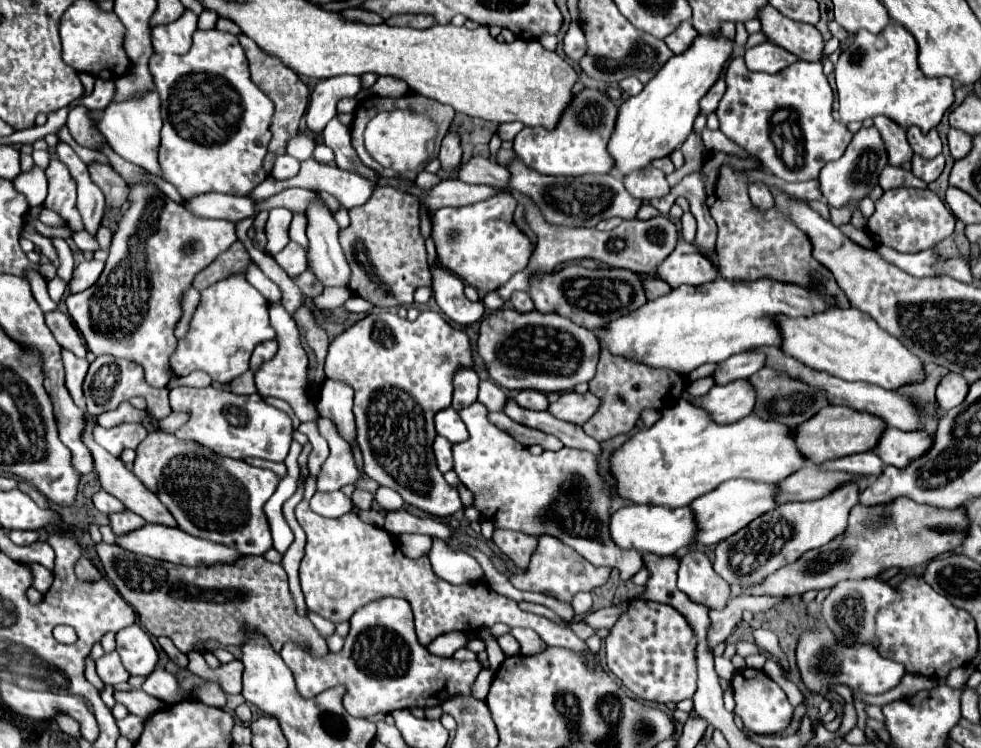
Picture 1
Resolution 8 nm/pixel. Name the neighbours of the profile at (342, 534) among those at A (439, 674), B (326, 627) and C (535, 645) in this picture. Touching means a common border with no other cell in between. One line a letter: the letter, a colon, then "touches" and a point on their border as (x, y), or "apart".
A: touches (411, 611)
B: touches (322, 616)
C: touches (534, 632)

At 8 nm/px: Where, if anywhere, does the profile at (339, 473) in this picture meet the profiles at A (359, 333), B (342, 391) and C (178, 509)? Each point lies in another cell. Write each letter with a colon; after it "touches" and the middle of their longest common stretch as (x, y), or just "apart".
A: touches (371, 478)
B: touches (335, 430)
C: apart

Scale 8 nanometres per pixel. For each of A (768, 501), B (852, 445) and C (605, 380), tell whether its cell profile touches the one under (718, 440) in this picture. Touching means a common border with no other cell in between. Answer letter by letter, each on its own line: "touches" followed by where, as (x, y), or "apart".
A: touches (733, 479)
B: touches (798, 445)
C: touches (672, 405)

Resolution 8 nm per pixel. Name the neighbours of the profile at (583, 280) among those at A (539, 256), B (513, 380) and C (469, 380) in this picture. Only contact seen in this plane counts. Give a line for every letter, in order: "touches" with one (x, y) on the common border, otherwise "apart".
A: touches (548, 273)
B: touches (566, 318)
C: apart

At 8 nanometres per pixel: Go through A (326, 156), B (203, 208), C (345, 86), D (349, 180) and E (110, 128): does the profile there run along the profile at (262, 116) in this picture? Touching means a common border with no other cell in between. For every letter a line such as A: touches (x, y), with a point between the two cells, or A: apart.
A: apart
B: touches (219, 193)
C: apart
D: touches (258, 185)
E: touches (160, 133)

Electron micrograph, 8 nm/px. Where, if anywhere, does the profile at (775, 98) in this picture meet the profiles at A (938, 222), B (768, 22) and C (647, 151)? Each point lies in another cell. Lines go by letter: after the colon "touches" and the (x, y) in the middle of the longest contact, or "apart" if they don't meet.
A: apart
B: touches (809, 61)
C: touches (725, 66)

